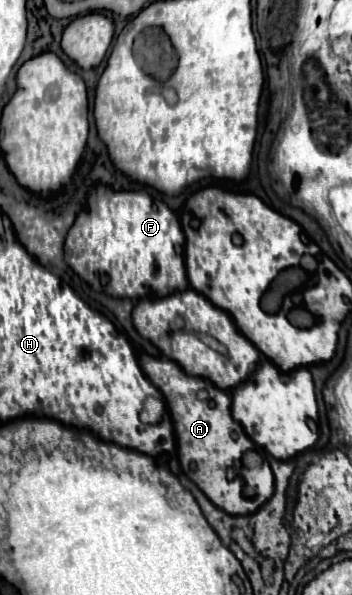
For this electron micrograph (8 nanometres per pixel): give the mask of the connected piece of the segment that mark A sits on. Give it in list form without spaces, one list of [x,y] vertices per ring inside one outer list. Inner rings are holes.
[[[142,354],[140,362],[142,362],[142,368],[146,370],[146,376],[164,394],[164,400],[176,430],[178,458],[180,458],[180,466],[184,474],[224,512],[232,516],[254,514],[262,504],[266,504],[272,498],[274,474],[270,470],[268,460],[264,460],[266,452],[260,450],[246,436],[242,426],[232,418],[230,394],[214,388],[214,384],[204,378],[188,376],[172,360],[160,360],[160,358]],[[248,450],[254,450],[260,454],[262,462],[258,464],[258,468],[236,466],[236,460],[242,460]],[[232,464],[234,464],[234,472],[232,472]]]

